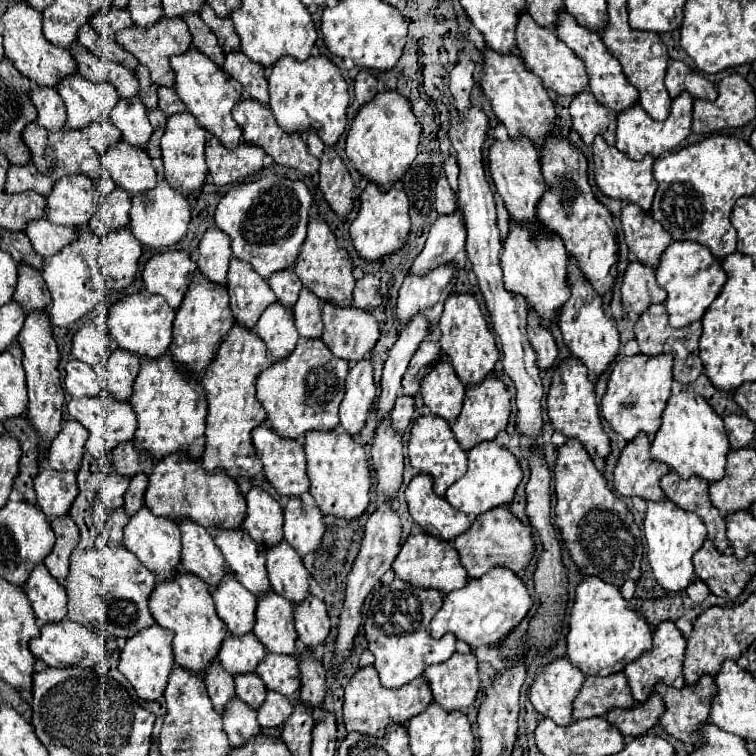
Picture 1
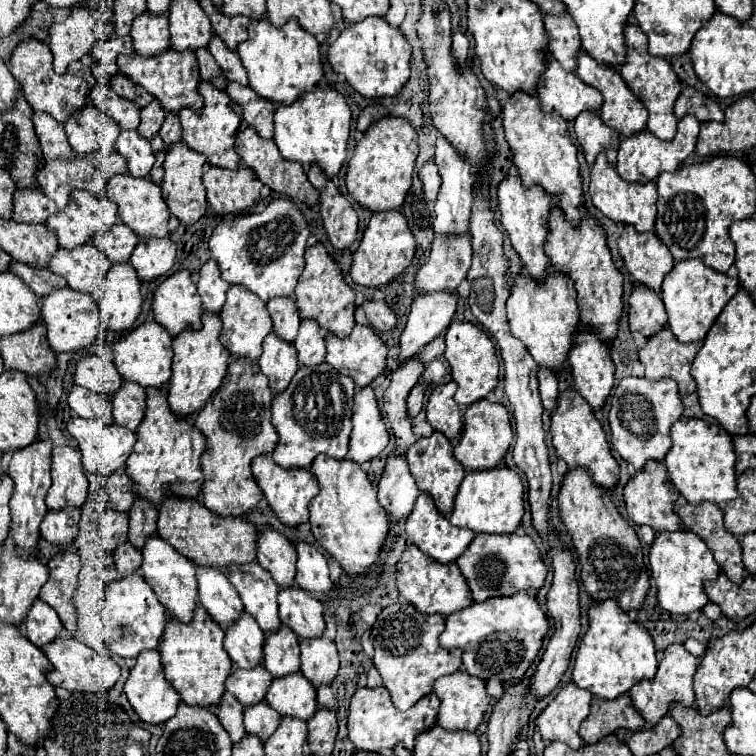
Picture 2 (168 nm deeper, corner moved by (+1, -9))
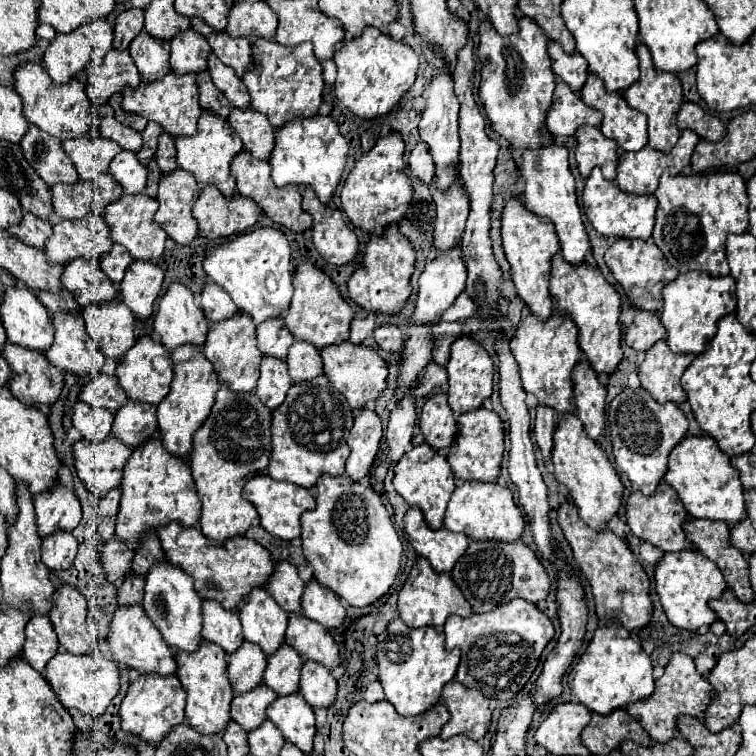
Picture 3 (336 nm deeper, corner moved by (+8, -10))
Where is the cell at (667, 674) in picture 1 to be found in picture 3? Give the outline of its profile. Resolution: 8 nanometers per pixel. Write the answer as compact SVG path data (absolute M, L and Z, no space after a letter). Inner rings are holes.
M675 652L675 654L671 654L663 676L655 680L655 694L629 704L625 710L629 712L631 718L637 718L641 722L641 726L647 730L647 734L653 740L665 742L665 740L673 738L675 720L681 714L689 714L689 716L701 716L703 714L705 706L711 700L711 694L713 694L713 688L707 682L707 678L697 672L693 658L687 654L681 654L681 652Z

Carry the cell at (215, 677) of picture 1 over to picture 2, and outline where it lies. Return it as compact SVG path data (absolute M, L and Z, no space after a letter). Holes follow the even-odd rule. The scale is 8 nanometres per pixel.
M224 693L222 703L220 703L218 709L216 709L216 715L218 715L222 727L230 733L234 745L240 743L242 737L246 735L244 723L242 723L242 717L244 717L244 705L240 705L240 701L236 701L236 697L232 697L230 693Z

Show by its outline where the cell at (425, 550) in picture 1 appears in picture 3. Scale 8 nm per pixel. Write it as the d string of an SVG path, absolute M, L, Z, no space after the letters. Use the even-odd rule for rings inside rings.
M417 558L417 562L413 564L413 568L407 574L407 580L399 592L397 606L399 606L401 620L411 628L421 628L421 626L431 626L431 624L443 626L449 614L457 614L457 616L471 614L471 606L465 600L465 596L461 594L459 586L455 586L451 574L435 572L427 558Z

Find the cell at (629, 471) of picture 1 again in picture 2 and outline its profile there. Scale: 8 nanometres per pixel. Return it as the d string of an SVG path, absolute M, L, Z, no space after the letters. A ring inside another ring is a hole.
M648 461L644 471L638 471L636 477L630 479L630 483L624 487L624 501L628 509L628 517L636 525L650 525L656 533L666 533L666 531L680 531L680 519L674 513L674 503L678 501L680 493L676 493L676 487L672 481L668 481L668 473L662 463L658 461Z

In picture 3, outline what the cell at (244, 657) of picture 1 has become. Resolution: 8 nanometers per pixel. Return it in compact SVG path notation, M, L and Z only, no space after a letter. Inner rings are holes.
M265 684L255 686L253 690L245 692L245 694L235 694L233 702L231 702L231 718L235 722L239 722L243 726L243 730L253 730L257 728L265 718L265 706L269 706L269 702L273 702L277 694L273 690L269 690Z

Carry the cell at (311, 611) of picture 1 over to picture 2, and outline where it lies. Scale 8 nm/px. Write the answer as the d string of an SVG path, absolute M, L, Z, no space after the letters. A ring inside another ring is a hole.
M324 637L300 641L302 669L300 673L312 683L314 689L330 685L338 673L336 645Z

